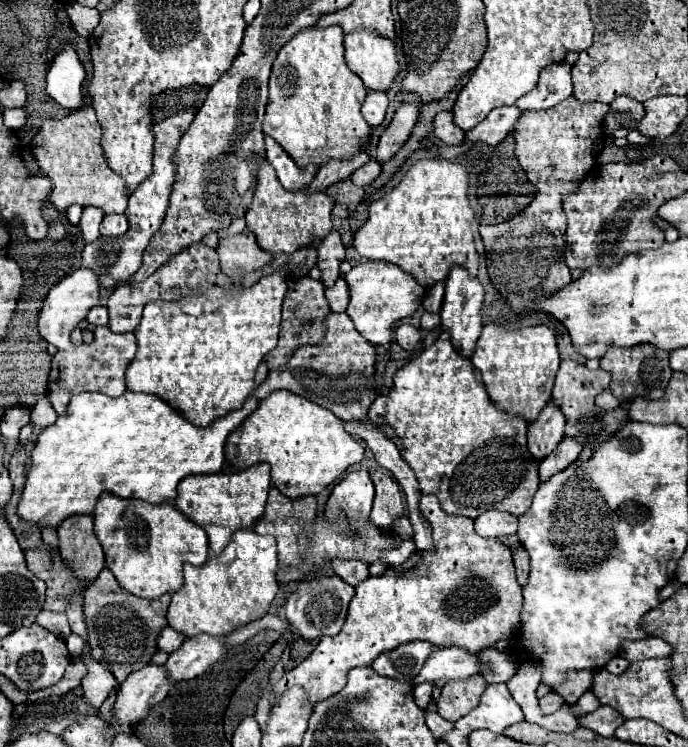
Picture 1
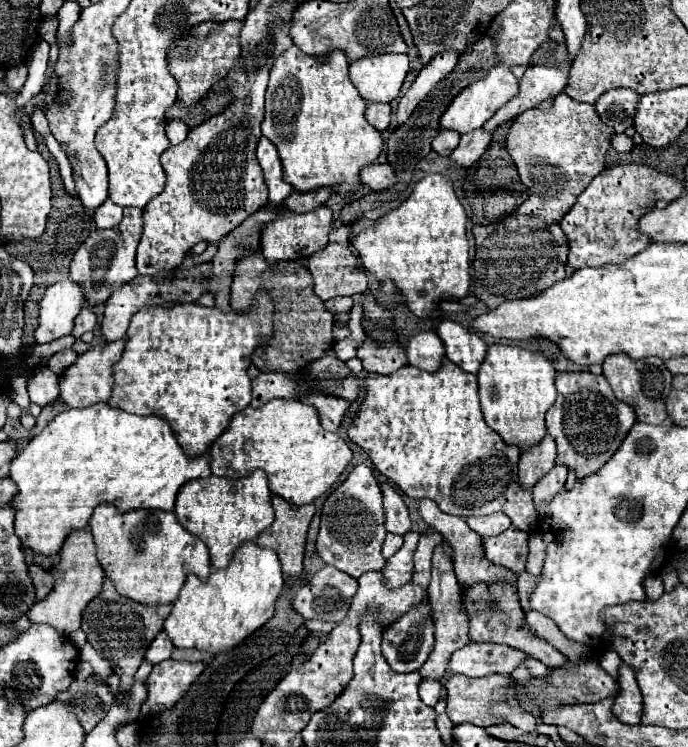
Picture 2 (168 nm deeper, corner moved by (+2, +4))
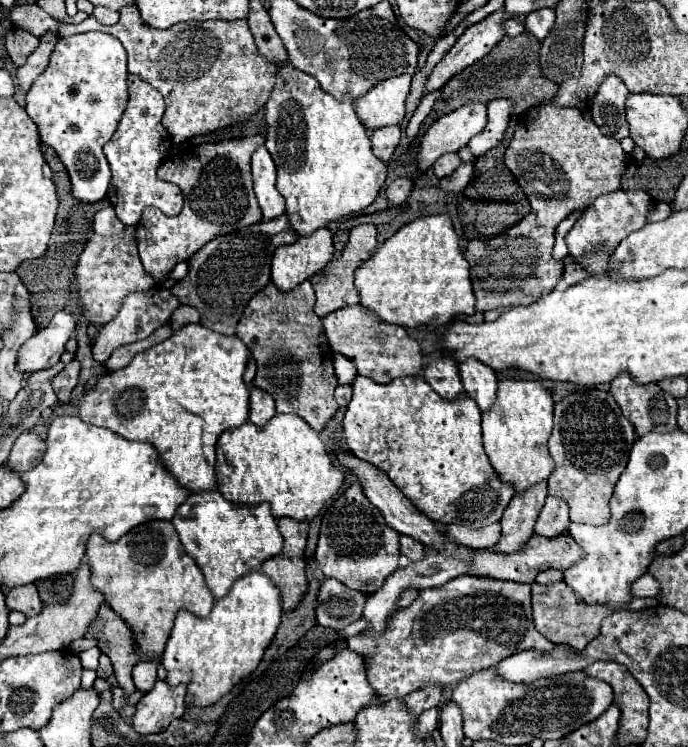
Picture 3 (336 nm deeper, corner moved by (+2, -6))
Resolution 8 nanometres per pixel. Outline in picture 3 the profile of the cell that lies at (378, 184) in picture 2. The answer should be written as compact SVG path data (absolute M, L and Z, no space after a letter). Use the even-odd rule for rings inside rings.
M398 177L398 179L394 179L394 181L386 187L386 193L384 193L384 195L386 195L386 199L388 199L392 205L402 205L402 203L406 201L410 189L412 189L412 181Z

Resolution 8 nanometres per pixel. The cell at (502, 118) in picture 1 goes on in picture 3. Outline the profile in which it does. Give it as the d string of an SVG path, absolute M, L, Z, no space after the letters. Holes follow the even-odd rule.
M472 161L462 163L452 175L440 179L440 187L446 191L452 191L452 193L460 193L468 185L472 173L474 173L474 163Z

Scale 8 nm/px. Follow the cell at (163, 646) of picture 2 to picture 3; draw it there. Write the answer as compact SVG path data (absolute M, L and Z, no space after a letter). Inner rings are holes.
M148 659L148 661L140 661L134 671L132 671L132 679L136 689L140 689L142 693L148 693L154 683L156 683L156 669L160 665L160 659Z

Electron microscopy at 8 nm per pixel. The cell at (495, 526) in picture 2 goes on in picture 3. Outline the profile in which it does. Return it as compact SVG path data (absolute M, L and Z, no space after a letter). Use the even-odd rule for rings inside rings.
M500 523L486 525L482 529L470 529L464 525L448 525L448 539L470 549L488 549L494 547L500 539Z

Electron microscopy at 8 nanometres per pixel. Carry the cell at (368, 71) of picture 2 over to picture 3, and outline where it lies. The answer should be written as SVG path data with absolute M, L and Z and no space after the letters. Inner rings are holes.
M396 75L392 79L384 79L354 101L356 113L368 129L396 125L404 119L404 101L410 91L410 79L410 75Z

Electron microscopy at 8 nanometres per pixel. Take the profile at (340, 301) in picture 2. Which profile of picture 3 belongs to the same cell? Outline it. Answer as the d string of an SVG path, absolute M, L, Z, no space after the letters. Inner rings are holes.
M360 303L332 311L332 315L326 315L322 323L332 351L352 359L358 375L362 377L370 377L376 383L390 383L396 377L418 375L422 369L420 345L412 337L408 337L404 327L384 323L378 315L374 315Z

